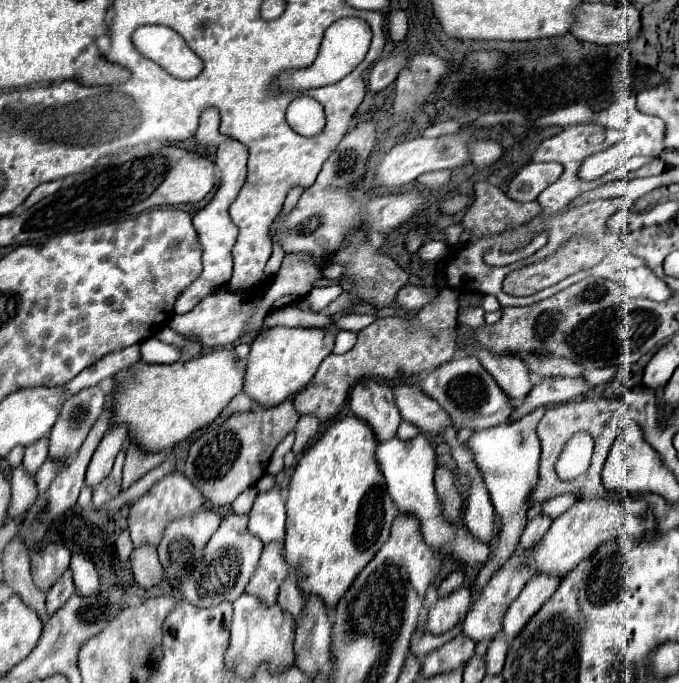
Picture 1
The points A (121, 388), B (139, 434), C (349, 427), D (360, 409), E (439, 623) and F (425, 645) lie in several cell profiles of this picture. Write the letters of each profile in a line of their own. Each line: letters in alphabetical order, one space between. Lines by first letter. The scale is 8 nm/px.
A B
C
D
E
F

